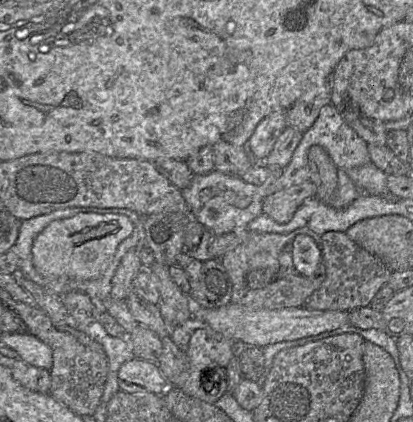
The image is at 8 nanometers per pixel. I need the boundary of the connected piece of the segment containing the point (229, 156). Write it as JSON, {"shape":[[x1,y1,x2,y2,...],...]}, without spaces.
{"shape":[[220,141,212,146,214,155,214,169,233,176,245,173,251,166,243,146,235,146,230,143]]}

